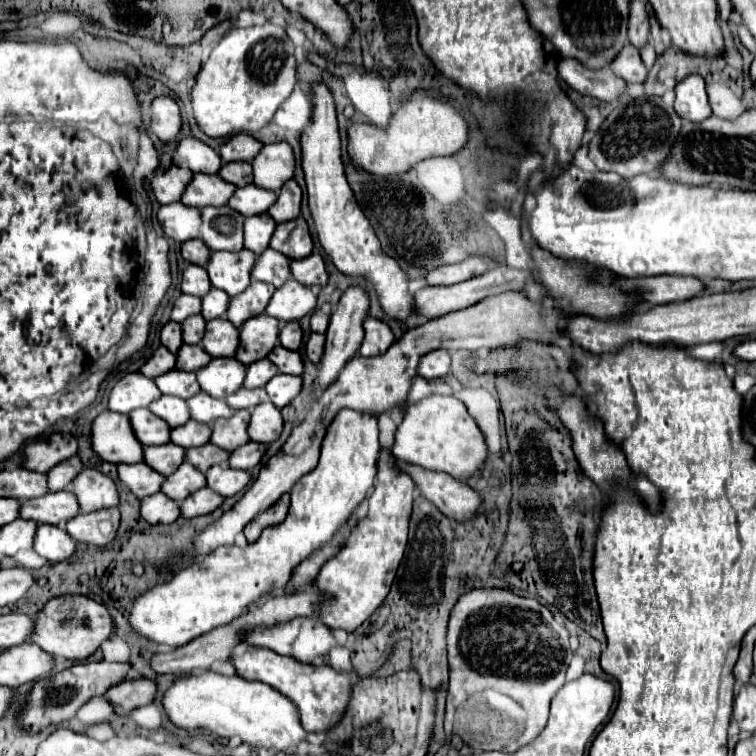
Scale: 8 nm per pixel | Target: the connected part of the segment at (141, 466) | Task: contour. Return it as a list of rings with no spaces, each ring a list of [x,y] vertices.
[[[135,463],[135,465],[119,465],[119,479],[139,497],[149,497],[161,491],[163,475],[159,475],[155,469],[147,467],[147,463]]]

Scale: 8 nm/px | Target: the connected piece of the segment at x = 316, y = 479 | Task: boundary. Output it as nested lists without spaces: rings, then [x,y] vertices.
[[[341,409],[327,429],[317,467],[295,483],[287,519],[279,527],[267,527],[263,535],[245,547],[217,547],[201,563],[183,569],[167,583],[143,593],[131,609],[131,627],[141,637],[159,645],[181,647],[191,639],[231,623],[247,613],[251,603],[285,589],[301,559],[327,545],[339,527],[369,497],[377,473],[379,445],[377,419],[353,409]]]

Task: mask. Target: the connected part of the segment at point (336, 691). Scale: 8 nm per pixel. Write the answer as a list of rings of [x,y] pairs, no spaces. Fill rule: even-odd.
[[[245,643],[237,645],[232,653],[232,663],[237,669],[237,675],[245,677],[247,681],[261,681],[265,685],[271,685],[273,689],[281,691],[285,697],[291,697],[291,701],[297,705],[301,725],[307,733],[319,733],[319,731],[329,731],[335,727],[351,699],[353,691],[353,673],[343,673],[335,671],[329,665],[311,665],[307,663],[295,663],[295,659],[287,659],[287,655],[279,655],[271,649],[261,649],[261,647],[250,646]]]

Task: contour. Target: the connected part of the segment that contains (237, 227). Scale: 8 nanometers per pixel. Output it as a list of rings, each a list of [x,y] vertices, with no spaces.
[[[223,207],[201,209],[201,239],[211,251],[241,251],[243,249],[243,215]]]

